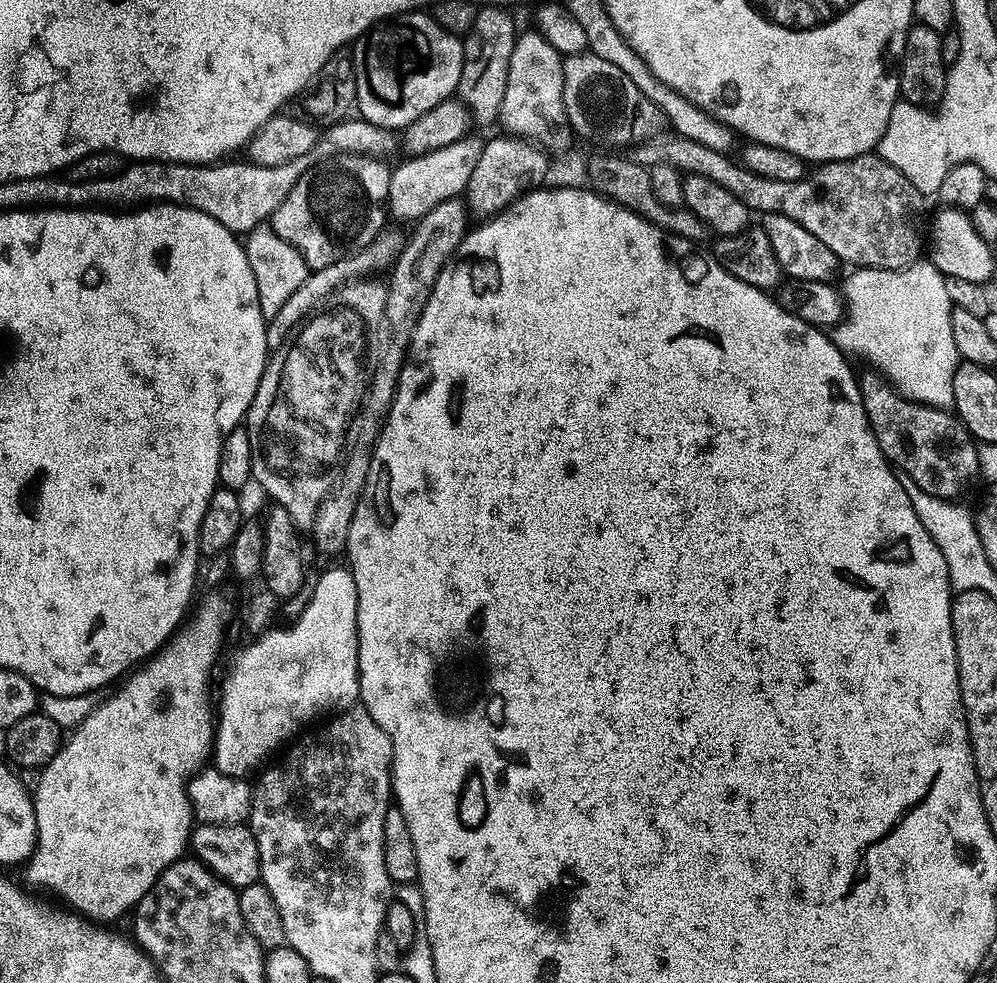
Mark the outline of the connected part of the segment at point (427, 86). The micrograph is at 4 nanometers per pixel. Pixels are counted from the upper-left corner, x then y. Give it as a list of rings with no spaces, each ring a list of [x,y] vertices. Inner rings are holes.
[[[417,10],[415,12],[403,12],[401,16],[389,16],[388,19],[381,20],[373,28],[369,28],[367,32],[363,32],[351,45],[350,55],[354,62],[354,74],[356,75],[355,107],[358,109],[358,112],[360,108],[359,115],[379,128],[403,130],[411,126],[419,116],[426,114],[426,110],[434,110],[434,106],[438,106],[438,102],[449,99],[459,89],[460,79],[462,78],[462,66],[464,65],[464,42],[461,37],[446,31],[427,11]]]

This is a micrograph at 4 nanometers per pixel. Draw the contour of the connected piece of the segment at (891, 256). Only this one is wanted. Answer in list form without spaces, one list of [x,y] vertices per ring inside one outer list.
[[[662,130],[657,136],[646,138],[640,143],[634,143],[627,149],[627,159],[642,165],[643,168],[653,168],[658,162],[671,162],[679,166],[685,173],[710,178],[712,182],[718,182],[720,186],[726,186],[736,198],[742,198],[742,202],[753,213],[781,212],[786,218],[794,218],[798,226],[806,226],[814,238],[818,238],[845,265],[865,266],[871,268],[888,268],[892,272],[900,268],[909,268],[911,264],[921,259],[920,251],[926,248],[926,216],[924,220],[925,193],[919,192],[910,178],[906,178],[890,162],[886,162],[878,154],[867,156],[855,156],[849,160],[829,160],[821,163],[820,188],[810,184],[809,179],[798,182],[774,182],[774,178],[762,178],[743,163],[735,164],[731,155],[710,150],[710,146],[702,146],[702,142],[694,142],[694,138],[680,136],[671,130]]]

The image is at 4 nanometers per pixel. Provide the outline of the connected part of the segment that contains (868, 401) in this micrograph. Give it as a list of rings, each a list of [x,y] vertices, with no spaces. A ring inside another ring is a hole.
[[[876,370],[867,371],[861,371],[858,376],[862,406],[888,463],[910,474],[926,494],[956,500],[960,488],[977,479],[980,470],[980,450],[967,426],[951,411],[909,400],[887,376]]]

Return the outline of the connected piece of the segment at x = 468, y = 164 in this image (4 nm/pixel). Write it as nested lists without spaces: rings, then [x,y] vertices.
[[[465,138],[438,150],[409,155],[409,160],[395,165],[386,201],[387,211],[400,220],[415,222],[438,206],[438,202],[457,199],[467,189],[470,174],[474,174],[474,166],[478,166],[478,158],[485,146],[483,139],[472,139]]]

